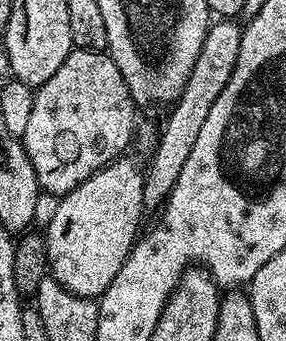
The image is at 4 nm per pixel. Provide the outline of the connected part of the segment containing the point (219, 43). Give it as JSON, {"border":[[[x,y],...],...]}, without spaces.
{"border":[[[234,20],[211,21],[206,30],[204,44],[200,44],[200,56],[196,56],[196,64],[192,64],[192,72],[188,72],[188,84],[184,84],[184,92],[180,92],[177,102],[169,107],[170,115],[162,126],[162,135],[158,138],[150,164],[147,164],[143,175],[142,204],[147,211],[157,211],[165,205],[167,196],[180,176],[180,169],[184,168],[184,163],[196,144],[200,127],[208,117],[208,108],[216,104],[216,96],[224,92],[224,84],[228,84],[232,76],[232,68],[236,68],[242,31],[243,27]]]}

